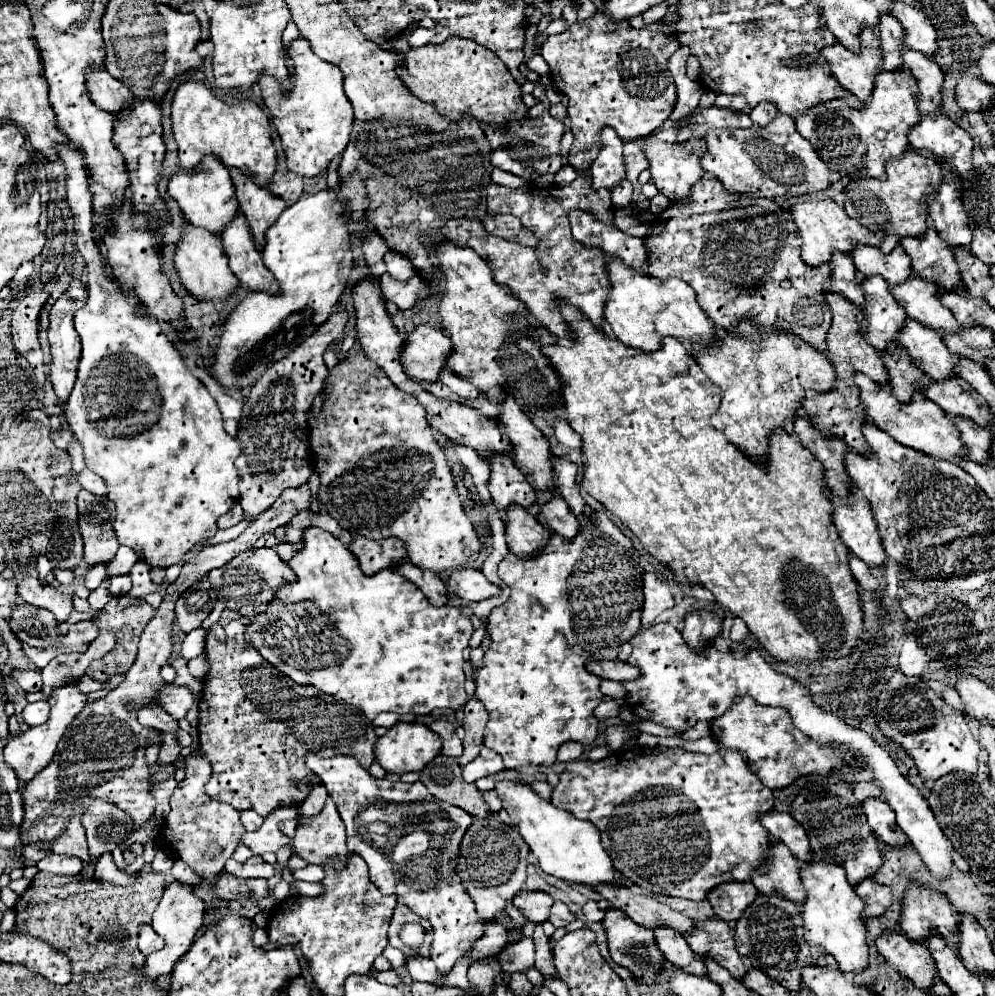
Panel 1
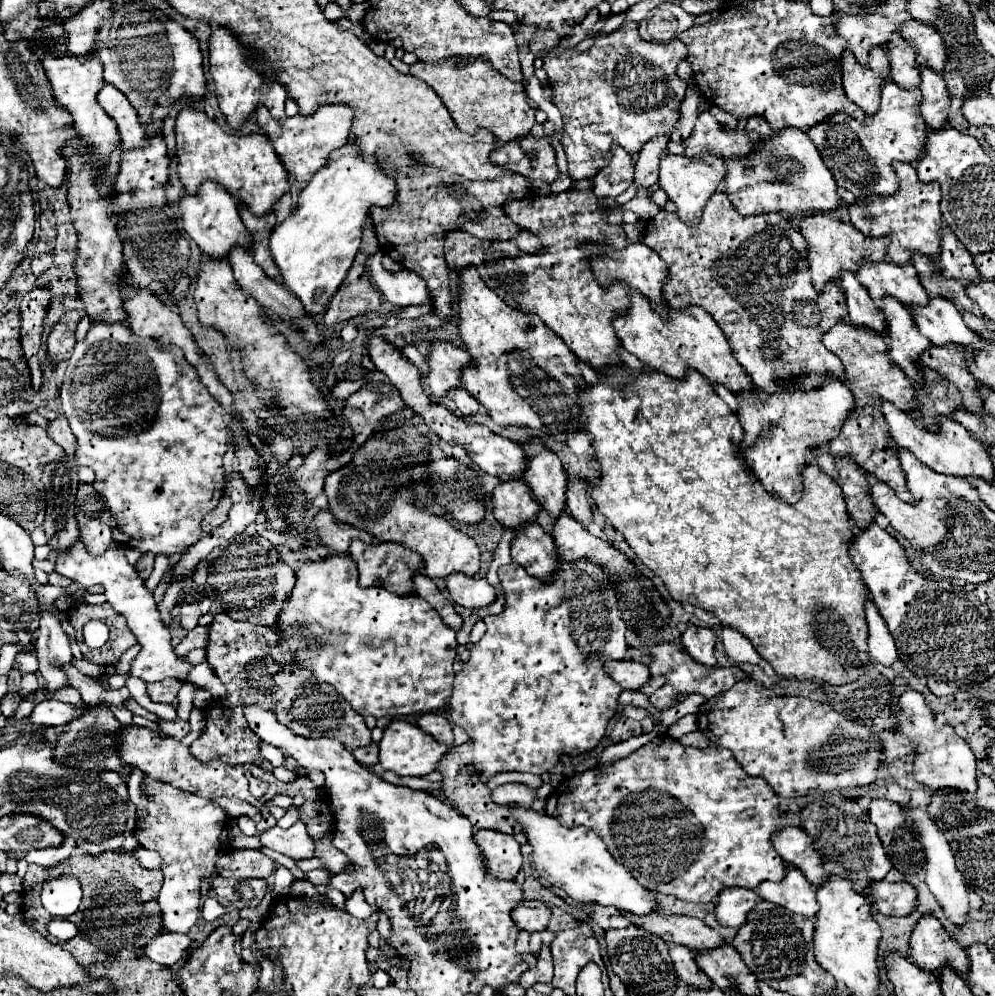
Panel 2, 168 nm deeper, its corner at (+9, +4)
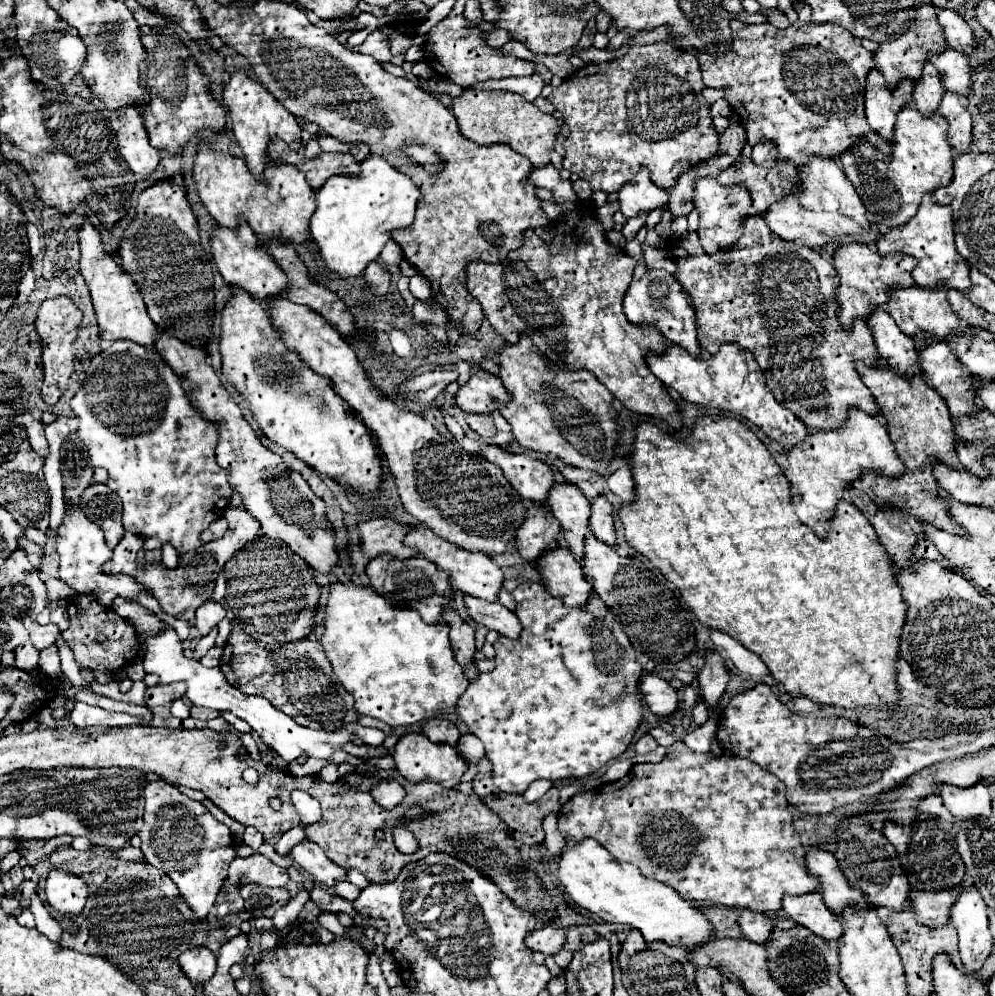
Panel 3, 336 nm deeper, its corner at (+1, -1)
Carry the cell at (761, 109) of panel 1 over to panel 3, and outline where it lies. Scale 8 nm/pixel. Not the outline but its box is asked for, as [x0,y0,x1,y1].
[751,141,777,167]

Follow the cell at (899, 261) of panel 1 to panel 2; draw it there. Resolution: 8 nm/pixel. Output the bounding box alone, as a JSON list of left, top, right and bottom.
[855,260,929,304]

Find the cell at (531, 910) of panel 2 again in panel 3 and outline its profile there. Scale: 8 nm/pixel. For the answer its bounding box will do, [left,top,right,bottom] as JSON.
[525,923,565,955]

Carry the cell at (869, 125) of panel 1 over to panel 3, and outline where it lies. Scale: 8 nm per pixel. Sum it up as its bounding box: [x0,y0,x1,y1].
[839,107,953,229]

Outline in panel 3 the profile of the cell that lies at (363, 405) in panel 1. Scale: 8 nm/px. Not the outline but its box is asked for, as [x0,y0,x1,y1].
[405,527,505,601]

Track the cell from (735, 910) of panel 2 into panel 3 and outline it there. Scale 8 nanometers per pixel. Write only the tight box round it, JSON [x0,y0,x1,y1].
[739,909,775,945]

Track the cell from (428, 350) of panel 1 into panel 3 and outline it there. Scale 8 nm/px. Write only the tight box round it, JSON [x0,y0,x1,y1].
[455,369,511,415]

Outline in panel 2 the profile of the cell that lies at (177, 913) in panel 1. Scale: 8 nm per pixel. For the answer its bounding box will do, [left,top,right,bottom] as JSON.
[135,784,230,934]

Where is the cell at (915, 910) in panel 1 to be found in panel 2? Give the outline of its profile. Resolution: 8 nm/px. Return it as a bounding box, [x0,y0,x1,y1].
[909,912,969,978]

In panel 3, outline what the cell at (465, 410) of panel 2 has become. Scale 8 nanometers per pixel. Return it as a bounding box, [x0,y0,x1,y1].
[465,415,497,437]

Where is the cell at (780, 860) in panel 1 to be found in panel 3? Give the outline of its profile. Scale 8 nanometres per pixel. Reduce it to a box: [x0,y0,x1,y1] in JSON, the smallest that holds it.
[783,891,841,941]

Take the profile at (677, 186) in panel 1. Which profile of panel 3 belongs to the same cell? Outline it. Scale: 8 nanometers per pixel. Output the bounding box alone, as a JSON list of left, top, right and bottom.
[695,177,751,253]

